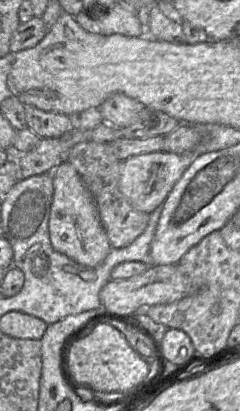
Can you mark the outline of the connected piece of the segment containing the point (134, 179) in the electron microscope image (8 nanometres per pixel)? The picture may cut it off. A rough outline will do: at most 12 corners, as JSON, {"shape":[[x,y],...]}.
{"shape":[[155,151],[122,161],[119,189],[152,213],[193,160]]}

